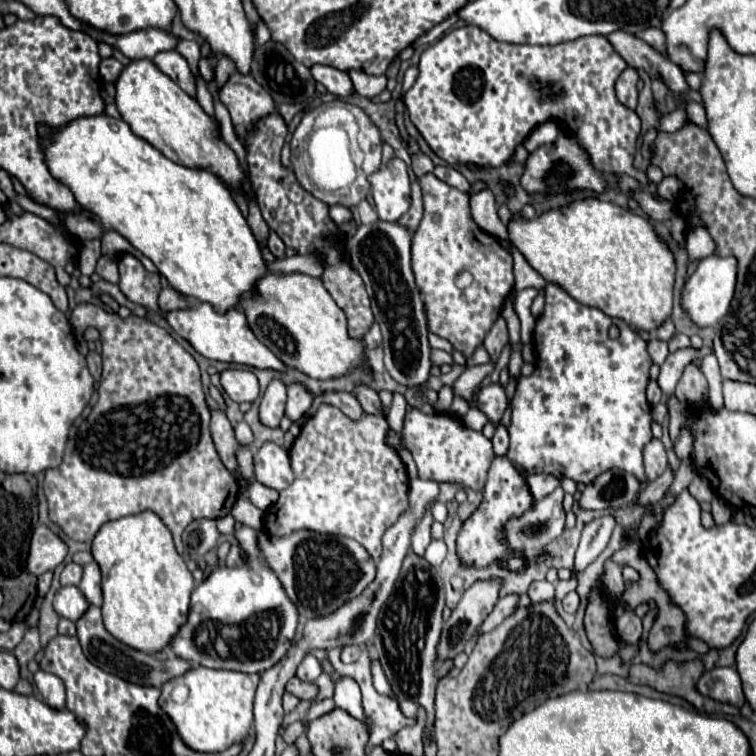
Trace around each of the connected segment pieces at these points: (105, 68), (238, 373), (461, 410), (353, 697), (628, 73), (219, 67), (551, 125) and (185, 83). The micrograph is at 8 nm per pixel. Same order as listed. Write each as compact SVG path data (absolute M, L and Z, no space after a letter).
M104 58L102 60L102 64L100 64L100 74L102 74L102 78L106 80L106 82L116 82L116 78L120 76L120 70L122 70L124 66L116 60L116 58Z
M224 370L220 374L224 392L234 402L254 402L258 398L258 380L250 370Z
M454 396L454 402L452 402L452 406L450 406L450 414L452 416L456 416L456 418L464 418L464 414L468 412L468 402L464 400L464 398L460 398L460 396Z
M336 676L334 678L334 702L338 708L348 710L354 718L364 718L360 688L354 678L350 678L350 676Z
M626 68L622 72L622 76L618 78L616 82L616 96L618 96L618 102L624 104L626 108L630 110L636 110L636 104L638 104L638 72L634 68Z
M222 56L222 58L218 60L218 64L216 64L216 72L214 72L214 80L216 80L218 90L220 90L220 86L224 86L224 84L228 82L228 78L230 78L234 72L236 72L234 62L232 62L230 58Z
M548 118L540 126L536 126L536 130L532 130L532 134L528 134L528 138L524 140L524 148L528 152L532 152L542 144L552 144L556 140L558 132L560 132L560 126L558 126L556 118Z
M168 50L168 52L160 52L156 54L156 58L152 58L152 62L166 74L170 76L186 94L194 96L196 94L196 84L194 84L194 76L188 68L188 62L176 52L176 50Z

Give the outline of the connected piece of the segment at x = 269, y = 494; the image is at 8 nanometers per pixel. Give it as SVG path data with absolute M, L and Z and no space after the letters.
M252 482L248 488L248 500L260 510L268 510L278 500L278 492L260 482Z

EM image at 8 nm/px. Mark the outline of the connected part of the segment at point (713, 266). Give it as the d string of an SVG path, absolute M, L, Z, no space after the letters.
M712 254L712 256L706 256L704 260L700 260L696 272L688 278L684 292L682 292L682 308L692 318L694 324L706 328L706 326L714 326L720 318L724 318L724 314L728 312L728 306L734 298L736 274L738 274L738 262L732 256Z

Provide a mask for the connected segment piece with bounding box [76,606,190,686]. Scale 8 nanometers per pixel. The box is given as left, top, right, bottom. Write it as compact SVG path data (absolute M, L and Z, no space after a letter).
M90 606L88 612L76 622L78 628L78 640L80 646L84 650L84 656L98 668L102 668L104 672L110 672L114 676L120 676L128 682L140 684L140 686L162 686L164 682L168 682L170 678L176 678L180 674L184 674L190 666L186 660L182 658L170 658L170 660L158 660L156 656L132 650L130 646L118 642L102 624L102 616L100 616L100 608Z

